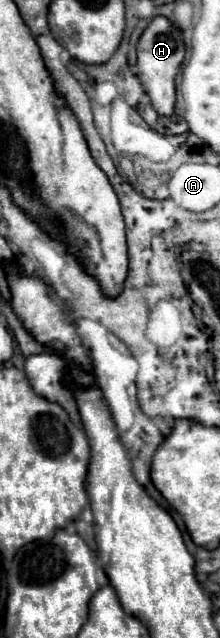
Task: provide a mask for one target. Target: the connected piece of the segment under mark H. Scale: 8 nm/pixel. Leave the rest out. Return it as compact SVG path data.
M154 17L150 25L144 29L136 51L138 51L138 79L142 81L142 87L152 101L152 107L160 115L172 115L176 101L174 79L178 67L184 61L184 43L178 35L178 29L166 17Z

